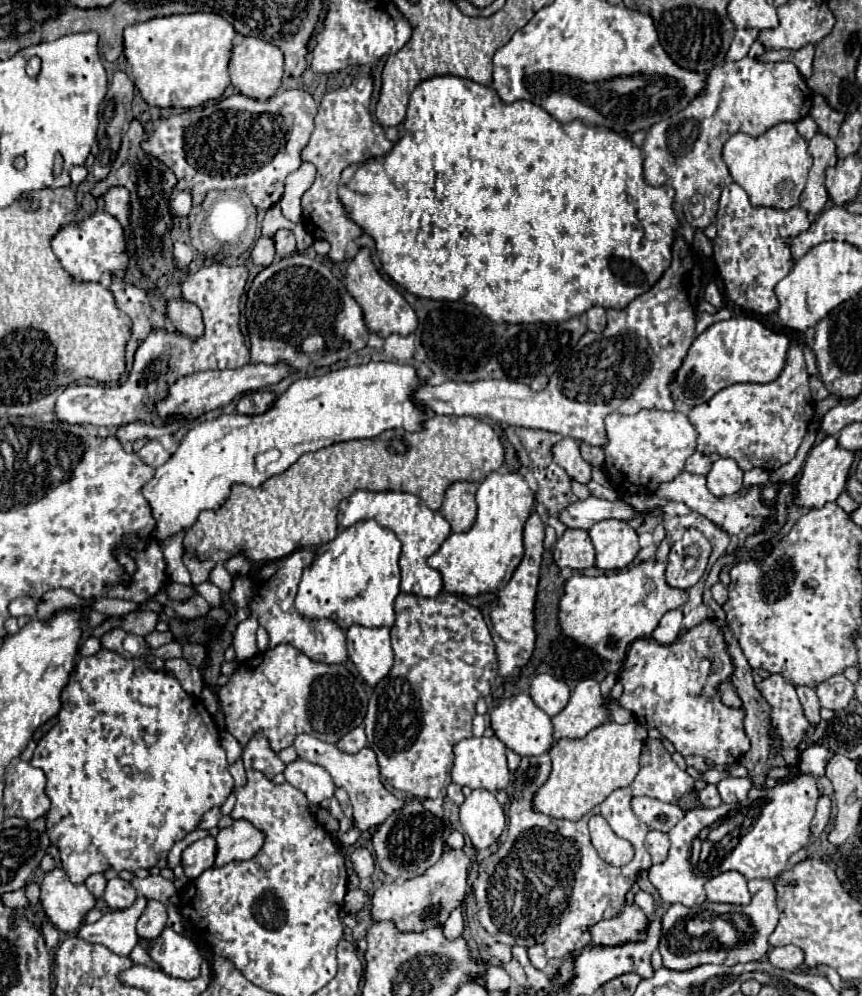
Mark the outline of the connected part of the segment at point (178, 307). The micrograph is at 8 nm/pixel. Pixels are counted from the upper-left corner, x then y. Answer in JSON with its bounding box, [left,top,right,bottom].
[166,301,204,337]

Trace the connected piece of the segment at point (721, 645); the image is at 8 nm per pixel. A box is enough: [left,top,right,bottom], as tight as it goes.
[618,619,750,765]

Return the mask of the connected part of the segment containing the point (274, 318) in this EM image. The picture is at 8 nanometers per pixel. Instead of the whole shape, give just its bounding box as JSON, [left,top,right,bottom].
[248,253,368,369]

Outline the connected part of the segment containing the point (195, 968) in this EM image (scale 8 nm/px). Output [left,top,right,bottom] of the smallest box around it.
[146,927,200,979]

